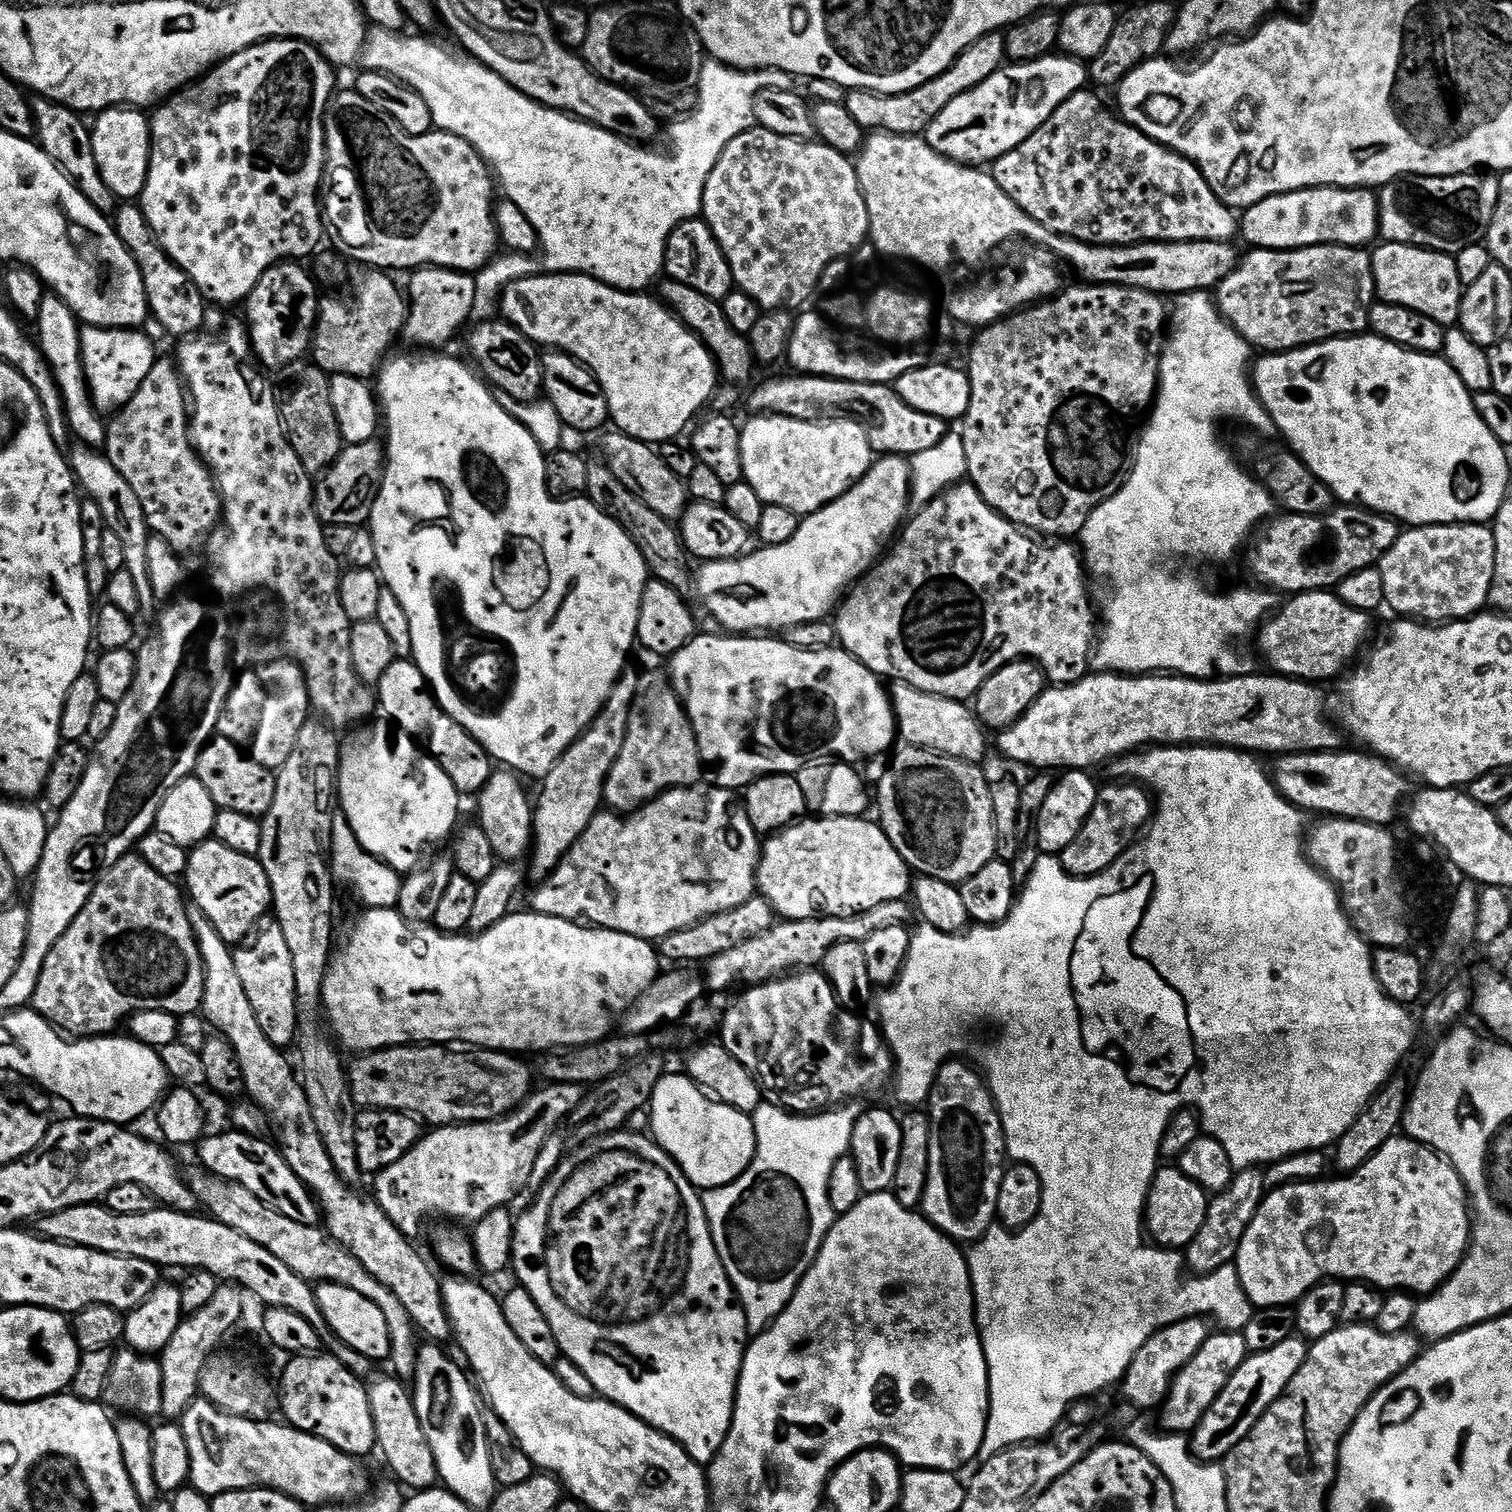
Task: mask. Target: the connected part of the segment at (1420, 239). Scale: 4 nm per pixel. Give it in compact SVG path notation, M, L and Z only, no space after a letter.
M1492 174L1405 176L1379 189L1379 235L1389 244L1412 244L1455 254L1481 243L1498 206L1500 182Z

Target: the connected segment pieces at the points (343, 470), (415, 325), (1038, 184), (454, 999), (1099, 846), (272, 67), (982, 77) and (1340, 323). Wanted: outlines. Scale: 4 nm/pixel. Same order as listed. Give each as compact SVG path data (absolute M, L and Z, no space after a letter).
M375 439L361 444L347 445L340 455L314 484L314 499L316 501L316 516L321 524L341 524L342 526L364 526L369 523L372 515L372 503L376 500L378 481L386 463L386 452L376 445Z
M418 268L411 273L412 281L406 284L406 296L410 301L408 306L408 320L404 323L403 339L412 344L417 344L420 350L440 350L443 344L448 344L460 332L460 327L465 327L473 309L476 297L476 277L466 272L455 272L449 268Z
M1092 90L1075 92L1022 146L1010 150L1006 155L999 156L991 165L990 174L1002 186L1002 190L1021 208L1030 218L1034 218L1042 226L1049 228L1051 232L1058 236L1069 236L1071 240L1085 240L1087 244L1149 244L1150 242L1232 242L1238 236L1238 216L1227 204L1223 204L1214 194L1214 190L1206 182L1200 169L1192 161L1173 152L1170 148L1164 148L1156 140L1151 140L1146 134L1142 134L1133 124L1128 124L1111 107L1107 108Z
M370 908L361 913L361 916L353 922L352 929L345 934L344 941L341 944L339 941L338 947L332 953L328 972L324 976L322 995L322 1008L326 1013L327 1023L328 1020L332 1023L331 1035L338 1041L341 1049L349 1048L352 1054L367 1054L379 1052L381 1048L405 1046L471 1046L476 1050L493 1052L547 1054L558 1048L586 1046L608 1039L613 1031L612 1023L615 1020L617 1023L618 1018L623 1017L628 1007L655 982L662 968L657 949L649 941L634 938L630 934L615 932L609 928L585 926L574 920L554 918L531 910L513 911L506 918L502 918L502 922L490 926L490 930L472 935L445 934L437 930L435 926L417 926L411 920L406 920L396 908Z
M1132 782L1112 783L1116 784L1108 784L1105 788L1103 785L1097 791L1094 810L1090 810L1090 818L1086 818L1082 830L1078 830L1078 838L1074 838L1074 842L1070 842L1070 846L1066 846L1066 850L1059 853L1060 864L1070 876L1083 878L1085 876L1096 876L1099 872L1105 872L1127 848L1131 848L1133 844L1137 843L1138 837L1147 829L1154 815L1153 797L1143 787Z
M262 40L259 44L252 44L238 54L221 60L199 80L172 93L155 109L156 113L151 113L152 153L148 159L146 186L138 198L138 207L164 253L191 278L209 305L243 305L266 270L281 262L303 261L303 256L311 257L321 247L320 239L326 233L326 224L322 219L322 204L318 197L324 179L324 111L337 87L332 72L333 65L324 59L320 49L312 47L305 40Z
M991 32L978 38L978 42L974 42L966 50L962 50L960 57L945 72L938 74L938 78L930 78L930 82L909 92L889 96L883 96L881 92L852 90L845 95L843 106L850 110L850 118L854 118L854 122L858 122L858 126L865 130L879 130L899 136L918 136L927 133L930 122L934 122L934 118L938 118L938 114L942 114L942 110L946 110L946 106L950 106L950 102L954 102L958 94L974 90L974 86L986 82L990 74L1005 67L1004 50L1004 32Z
M1315 244L1312 248L1289 248L1277 250L1274 248L1252 248L1249 256L1239 261L1236 268L1214 290L1214 299L1220 315L1232 325L1233 330L1251 344L1253 349L1264 354L1277 352L1293 352L1296 348L1307 348L1310 344L1321 344L1324 340L1339 340L1342 336L1355 336L1369 331L1368 319L1372 305L1377 303L1376 283L1372 269L1372 252L1364 248L1347 248L1341 244Z

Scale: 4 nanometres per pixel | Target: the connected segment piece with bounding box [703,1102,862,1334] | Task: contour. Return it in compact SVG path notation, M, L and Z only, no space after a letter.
M849 1102L819 1114L753 1115L756 1157L752 1165L734 1182L721 1188L707 1189L703 1201L708 1225L712 1228L712 1237L720 1250L724 1268L728 1271L728 1279L748 1319L749 1333L759 1334L778 1319L820 1253L822 1242L834 1223L828 1193L830 1174L834 1170L834 1162L849 1155L854 1126L861 1111L859 1103Z

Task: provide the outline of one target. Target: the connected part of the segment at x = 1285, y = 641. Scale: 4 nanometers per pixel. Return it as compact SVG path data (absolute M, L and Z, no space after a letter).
M1332 590L1301 592L1289 600L1292 601L1284 609L1281 607L1258 632L1260 652L1272 667L1269 669L1294 680L1309 682L1332 680L1339 672L1347 673L1357 659L1355 656L1365 651L1364 643L1372 632L1373 617L1346 606Z

